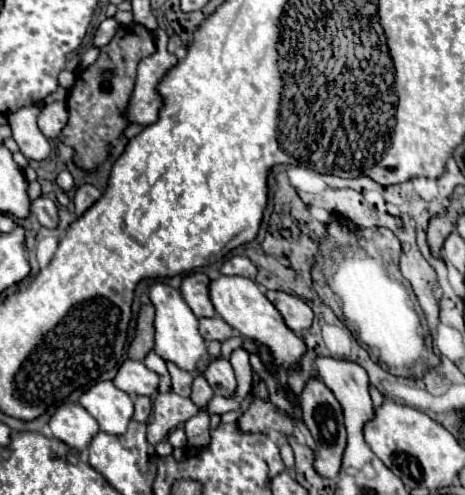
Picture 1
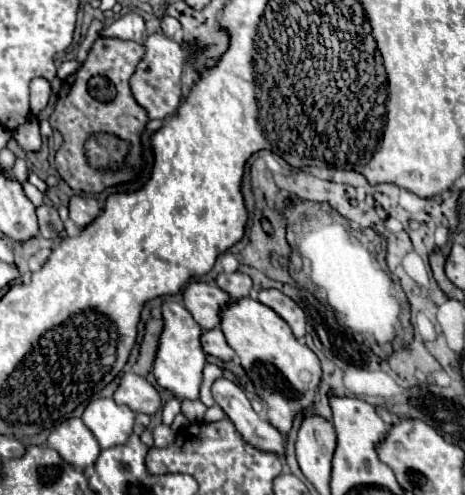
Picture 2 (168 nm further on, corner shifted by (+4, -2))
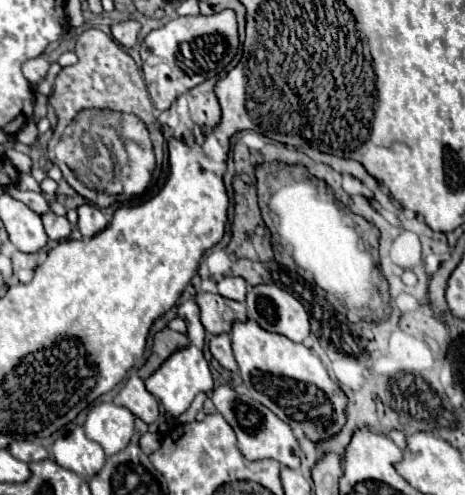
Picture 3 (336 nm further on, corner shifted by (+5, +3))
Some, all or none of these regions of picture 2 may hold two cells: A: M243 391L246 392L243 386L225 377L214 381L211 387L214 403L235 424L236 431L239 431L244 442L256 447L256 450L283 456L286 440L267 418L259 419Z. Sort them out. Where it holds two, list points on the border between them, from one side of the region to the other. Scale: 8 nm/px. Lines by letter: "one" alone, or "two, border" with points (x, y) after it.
A: one

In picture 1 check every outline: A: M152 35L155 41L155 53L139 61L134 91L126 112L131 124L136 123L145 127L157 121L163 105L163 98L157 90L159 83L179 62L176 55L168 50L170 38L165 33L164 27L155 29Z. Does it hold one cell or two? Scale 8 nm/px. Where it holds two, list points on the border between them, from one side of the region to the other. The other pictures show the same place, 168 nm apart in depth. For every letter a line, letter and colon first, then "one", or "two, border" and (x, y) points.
A: one

